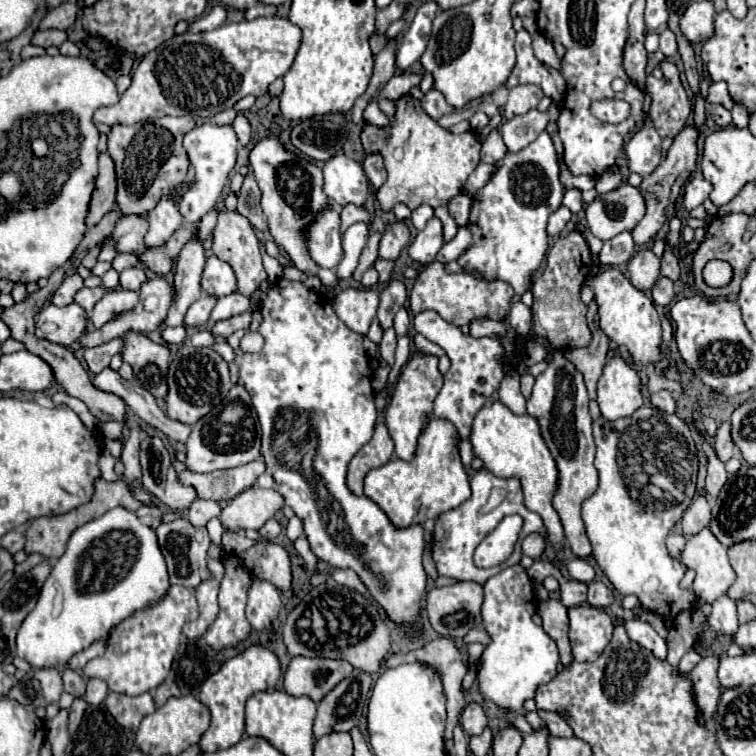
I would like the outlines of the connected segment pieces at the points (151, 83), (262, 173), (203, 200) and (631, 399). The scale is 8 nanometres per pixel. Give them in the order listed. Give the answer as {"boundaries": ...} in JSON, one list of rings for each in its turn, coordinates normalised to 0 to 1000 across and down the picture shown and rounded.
{"boundaries":[[[[354,21],[354,24],[339,24],[333,29],[302,29],[296,34],[288,34],[286,40],[278,42],[246,42],[238,48],[230,48],[228,53],[220,53],[212,58],[206,66],[196,69],[180,95],[175,98],[175,111],[172,116],[161,124],[159,135],[153,140],[132,143],[124,151],[124,161],[135,164],[180,164],[185,159],[193,159],[196,153],[241,153],[241,151],[254,151],[267,153],[267,156],[280,156],[286,148],[307,143],[310,135],[317,130],[336,124],[339,130],[347,127],[357,108],[365,103],[376,101],[397,63],[399,53],[399,40],[389,29],[384,29],[378,21]]],[[[354,175],[349,185],[344,185],[333,198],[331,198],[331,220],[336,225],[336,235],[344,246],[347,254],[347,278],[354,286],[354,299],[357,307],[370,328],[376,328],[389,347],[394,357],[399,357],[405,365],[421,365],[426,373],[426,386],[439,386],[447,378],[447,368],[442,357],[421,352],[405,333],[405,317],[402,310],[397,307],[402,296],[415,291],[415,286],[429,275],[434,267],[434,259],[429,259],[426,251],[426,222],[407,214],[397,212],[389,201],[381,201],[368,183],[368,175]]],[[[280,161],[259,167],[257,172],[251,172],[243,180],[243,196],[249,201],[251,214],[257,217],[257,225],[259,225],[257,246],[249,249],[238,265],[238,280],[241,280],[246,294],[262,294],[288,267],[291,254],[299,243],[299,235],[312,217],[312,193],[315,193],[315,180],[312,180],[310,169],[307,167],[288,167]]],[[[815,471],[802,479],[791,503],[791,537],[802,556],[817,556],[833,550],[852,534],[849,503],[839,484]]]]}

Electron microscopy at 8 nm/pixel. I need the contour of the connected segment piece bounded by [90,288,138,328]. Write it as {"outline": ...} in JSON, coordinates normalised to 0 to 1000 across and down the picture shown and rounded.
{"outline":[[[151,381],[143,384],[138,389],[135,397],[127,399],[119,423],[124,429],[124,434],[135,434],[143,423],[148,423],[151,418],[175,410],[183,402],[183,389],[180,386],[169,386],[164,381]]]}

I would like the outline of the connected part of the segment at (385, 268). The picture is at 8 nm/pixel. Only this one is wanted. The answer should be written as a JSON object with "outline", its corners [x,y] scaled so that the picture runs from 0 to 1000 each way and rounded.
{"outline":[[[500,341],[500,344],[495,347],[495,354],[497,354],[497,357],[500,357],[500,362],[503,362],[503,376],[508,376],[511,370],[516,370],[519,352],[521,352],[521,349],[519,349],[516,344],[503,344],[503,341]]]}

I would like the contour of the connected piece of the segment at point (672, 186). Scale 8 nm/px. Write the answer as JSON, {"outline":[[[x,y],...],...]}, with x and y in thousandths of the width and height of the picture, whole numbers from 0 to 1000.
{"outline":[[[910,167],[907,172],[902,172],[899,180],[894,180],[892,190],[886,193],[881,212],[862,230],[852,233],[852,238],[847,243],[847,254],[852,254],[852,262],[854,262],[854,286],[836,304],[836,312],[839,312],[841,323],[849,325],[849,323],[860,320],[870,310],[870,304],[876,302],[876,296],[881,294],[881,288],[889,286],[892,267],[894,267],[894,262],[897,262],[905,241],[913,235],[913,230],[921,222],[921,209],[923,209],[921,183],[923,183],[923,172],[918,167]]]}

